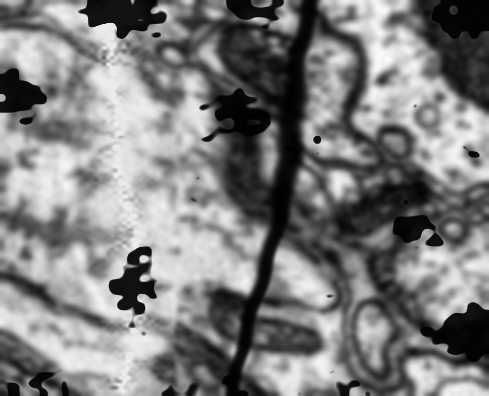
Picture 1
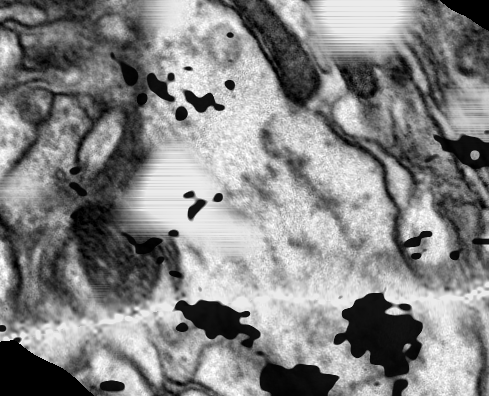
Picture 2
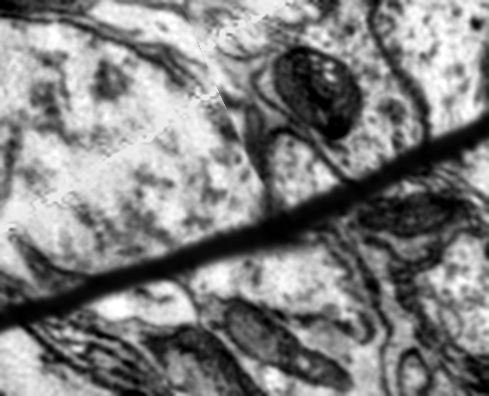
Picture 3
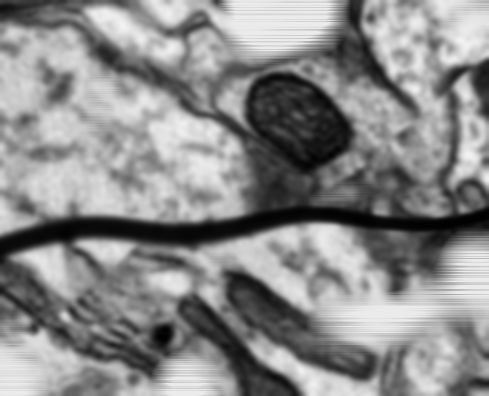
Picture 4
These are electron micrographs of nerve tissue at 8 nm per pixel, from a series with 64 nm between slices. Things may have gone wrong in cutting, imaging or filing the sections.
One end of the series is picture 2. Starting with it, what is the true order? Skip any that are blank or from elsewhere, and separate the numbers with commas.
2, 4, 1, 3

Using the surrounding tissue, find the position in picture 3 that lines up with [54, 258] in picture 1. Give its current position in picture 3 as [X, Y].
[128, 257]

